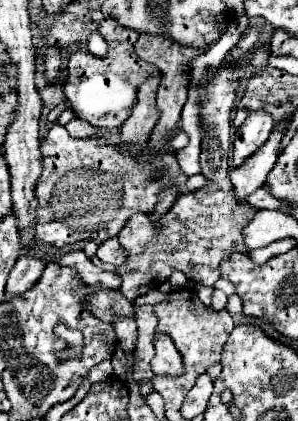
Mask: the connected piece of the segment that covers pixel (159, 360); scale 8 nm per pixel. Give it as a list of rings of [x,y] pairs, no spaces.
[[[158,334],[154,336],[154,348],[156,348],[156,354],[152,358],[152,372],[178,376],[184,366],[182,366],[180,352],[174,348],[174,342],[168,340],[166,334]]]

